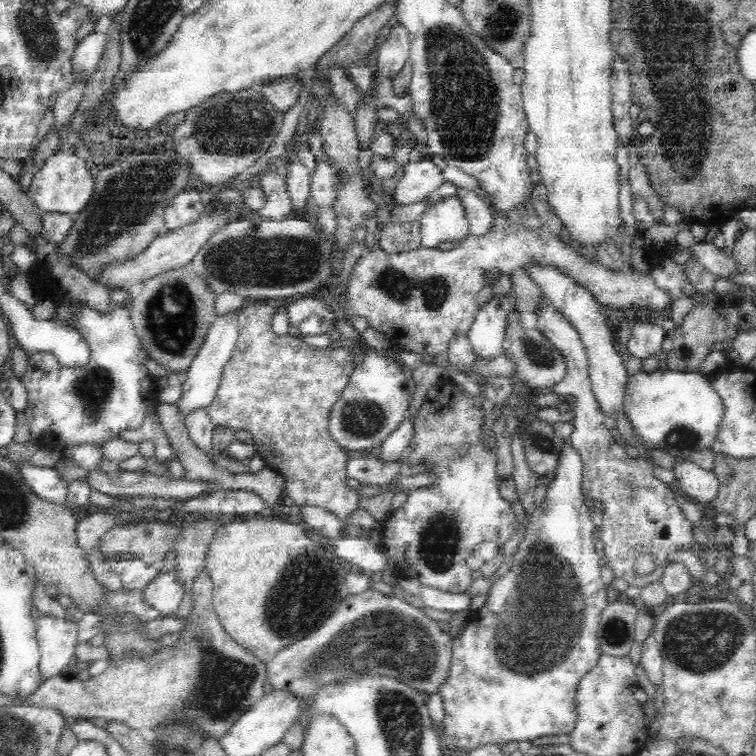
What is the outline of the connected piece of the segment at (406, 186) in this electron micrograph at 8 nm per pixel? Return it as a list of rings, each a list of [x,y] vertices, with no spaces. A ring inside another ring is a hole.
[[[424,152],[424,158],[418,162],[408,162],[402,170],[398,188],[394,190],[396,204],[414,204],[430,198],[434,190],[444,184],[444,172],[432,162],[432,156]]]

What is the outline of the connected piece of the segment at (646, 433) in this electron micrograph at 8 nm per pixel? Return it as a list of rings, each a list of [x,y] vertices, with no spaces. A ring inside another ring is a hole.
[[[662,366],[652,372],[640,370],[638,374],[628,376],[624,414],[648,446],[670,456],[690,460],[692,452],[700,452],[704,448],[712,450],[724,414],[724,404],[710,386],[710,376],[700,372],[670,372]]]

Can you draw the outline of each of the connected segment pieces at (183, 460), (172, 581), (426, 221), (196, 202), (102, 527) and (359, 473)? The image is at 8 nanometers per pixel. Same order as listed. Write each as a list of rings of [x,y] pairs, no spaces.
[[[162,404],[162,408],[158,410],[158,416],[160,416],[160,422],[162,422],[162,428],[166,432],[166,438],[170,440],[170,446],[172,450],[178,454],[178,460],[180,464],[184,466],[184,472],[186,472],[186,480],[200,480],[200,482],[212,482],[216,484],[216,488],[224,488],[224,490],[248,490],[248,492],[256,492],[264,502],[266,502],[266,508],[274,508],[274,504],[278,502],[282,490],[284,490],[284,476],[280,476],[274,468],[268,468],[268,466],[262,466],[260,472],[256,474],[230,474],[228,470],[222,470],[222,468],[216,468],[214,462],[208,458],[206,452],[198,450],[192,440],[190,440],[190,434],[188,434],[188,428],[186,428],[186,418],[184,414],[180,412],[180,408],[176,404]]]
[[[178,570],[160,572],[144,590],[144,604],[154,608],[162,618],[170,618],[178,612],[186,596],[186,586],[178,580]]]
[[[446,198],[426,208],[420,220],[422,248],[434,248],[440,242],[464,242],[470,236],[470,224],[464,214],[464,206],[456,198]]]
[[[192,186],[186,188],[182,194],[178,194],[168,206],[166,206],[166,212],[164,212],[164,220],[166,220],[166,228],[164,232],[176,232],[188,224],[194,224],[200,220],[200,216],[210,208],[208,204],[200,202],[200,200],[206,200],[204,196],[198,194],[198,190],[194,190]]]
[[[92,514],[86,520],[80,520],[76,524],[76,542],[82,550],[90,552],[96,550],[100,536],[104,536],[108,530],[116,528],[118,516],[114,514]]]
[[[358,458],[350,460],[346,464],[346,474],[350,482],[360,482],[366,486],[376,486],[376,484],[388,484],[396,474],[400,474],[404,466],[400,462],[382,462],[378,458]]]

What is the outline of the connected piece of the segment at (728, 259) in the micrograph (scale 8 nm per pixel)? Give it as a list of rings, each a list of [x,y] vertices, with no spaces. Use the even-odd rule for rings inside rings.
[[[700,242],[700,244],[694,244],[688,248],[690,252],[690,258],[700,262],[706,270],[710,270],[716,278],[722,276],[728,280],[730,274],[740,274],[738,268],[736,268],[736,262],[734,262],[734,256],[726,256],[724,250],[716,248],[714,244],[706,244],[706,242]]]

